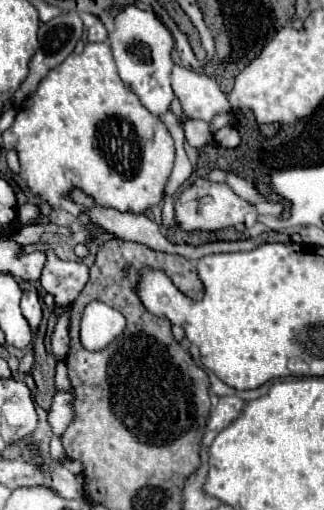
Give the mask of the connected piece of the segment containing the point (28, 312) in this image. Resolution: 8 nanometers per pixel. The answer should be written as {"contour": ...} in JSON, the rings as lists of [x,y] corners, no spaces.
{"contour":[[[23,291],[21,309],[23,309],[25,319],[27,319],[29,325],[33,327],[33,331],[37,331],[37,327],[39,327],[39,323],[41,323],[41,303],[39,303],[37,291]]]}

